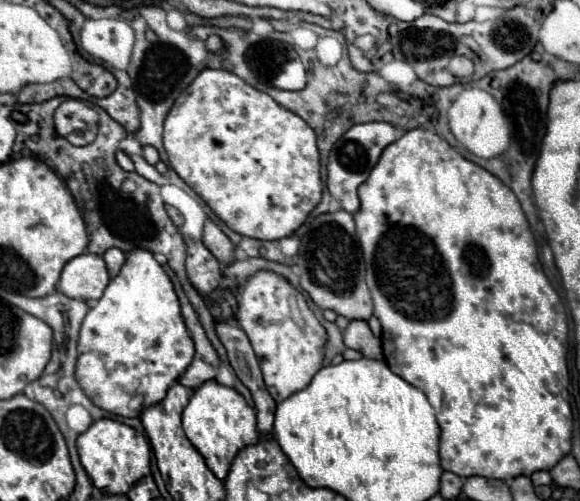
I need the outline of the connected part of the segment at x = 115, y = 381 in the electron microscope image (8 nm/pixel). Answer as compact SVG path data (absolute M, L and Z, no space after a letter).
M131 251L119 275L109 281L103 297L87 311L83 319L75 367L75 379L79 381L79 387L97 407L109 411L111 415L136 418L144 408L159 403L167 395L171 383L177 383L183 375L183 369L191 365L193 355L195 347L187 333L171 279L149 251Z

